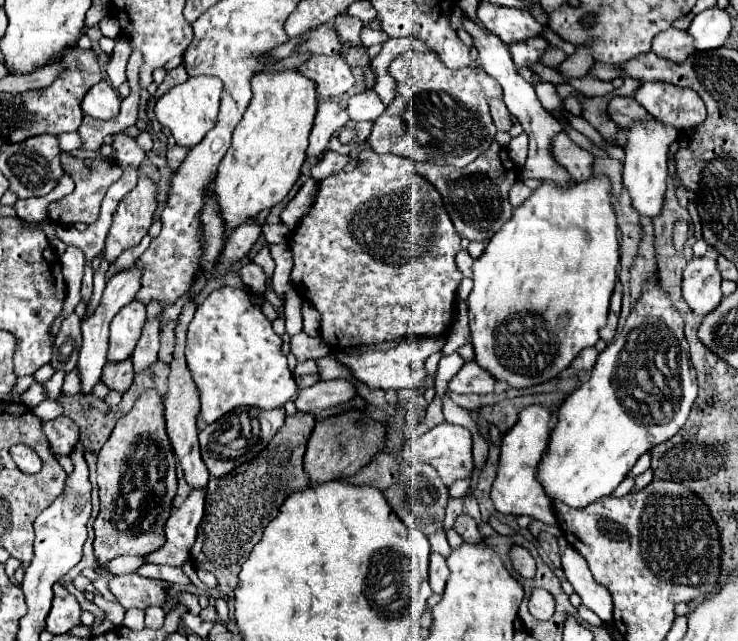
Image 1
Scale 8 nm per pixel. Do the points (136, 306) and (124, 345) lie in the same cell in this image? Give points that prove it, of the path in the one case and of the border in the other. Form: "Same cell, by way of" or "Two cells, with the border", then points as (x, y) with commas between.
Same cell, by way of (141, 311), (131, 336)

